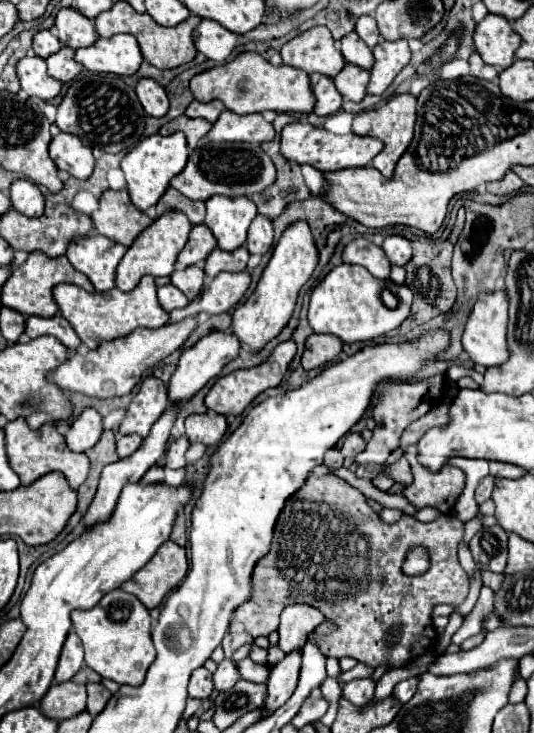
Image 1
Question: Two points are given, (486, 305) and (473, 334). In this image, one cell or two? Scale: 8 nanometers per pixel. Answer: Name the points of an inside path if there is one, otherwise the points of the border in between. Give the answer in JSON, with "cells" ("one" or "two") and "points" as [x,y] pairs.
{"cells":"one","points":[[488,322]]}

